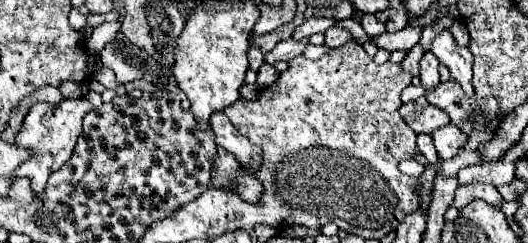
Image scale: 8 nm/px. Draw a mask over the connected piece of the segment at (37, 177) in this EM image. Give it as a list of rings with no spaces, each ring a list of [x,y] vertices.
[[[86,97],[80,99],[62,99],[60,105],[48,105],[48,103],[36,103],[30,107],[22,131],[16,137],[16,145],[32,149],[34,157],[32,161],[22,163],[16,169],[18,177],[28,177],[32,181],[32,189],[36,193],[40,193],[50,177],[50,173],[58,171],[72,155],[74,147],[76,147],[76,139],[80,137],[82,131],[82,119],[88,111],[92,111],[92,103]]]

